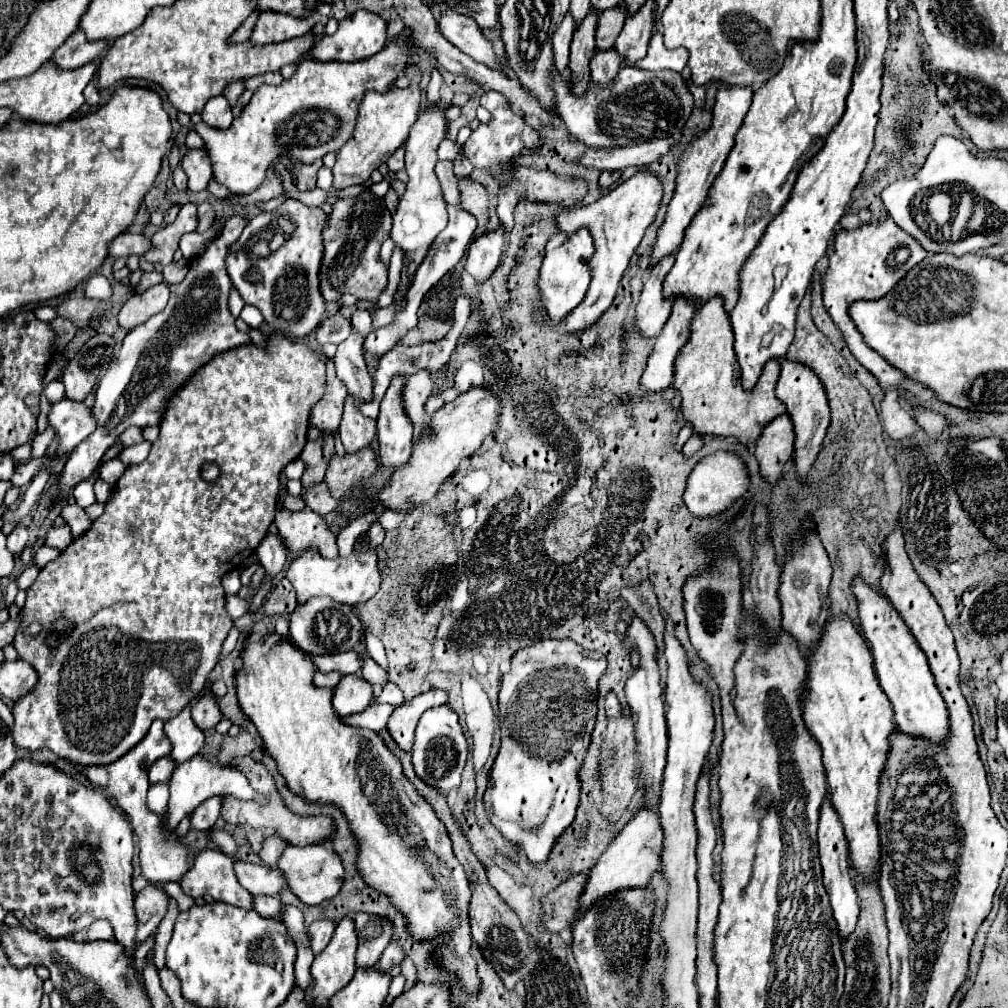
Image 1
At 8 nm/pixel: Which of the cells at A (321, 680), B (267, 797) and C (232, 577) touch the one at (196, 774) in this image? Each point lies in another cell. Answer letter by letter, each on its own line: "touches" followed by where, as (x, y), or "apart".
A: apart
B: touches (247, 781)
C: apart

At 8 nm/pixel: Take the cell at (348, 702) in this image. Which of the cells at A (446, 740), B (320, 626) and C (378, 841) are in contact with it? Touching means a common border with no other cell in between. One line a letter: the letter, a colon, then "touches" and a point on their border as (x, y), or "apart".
A: apart
B: apart
C: touches (333, 706)

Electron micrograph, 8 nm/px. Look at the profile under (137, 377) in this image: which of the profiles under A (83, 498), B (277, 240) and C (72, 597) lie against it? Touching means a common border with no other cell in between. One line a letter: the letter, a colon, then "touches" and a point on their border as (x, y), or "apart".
A: touches (80, 482)
B: touches (229, 252)
C: touches (194, 373)

